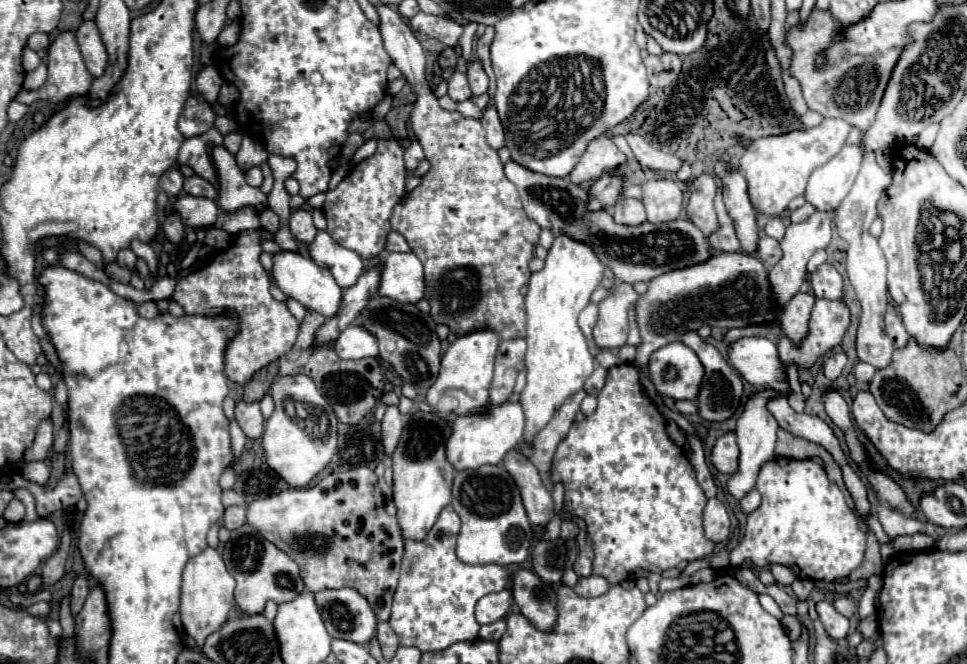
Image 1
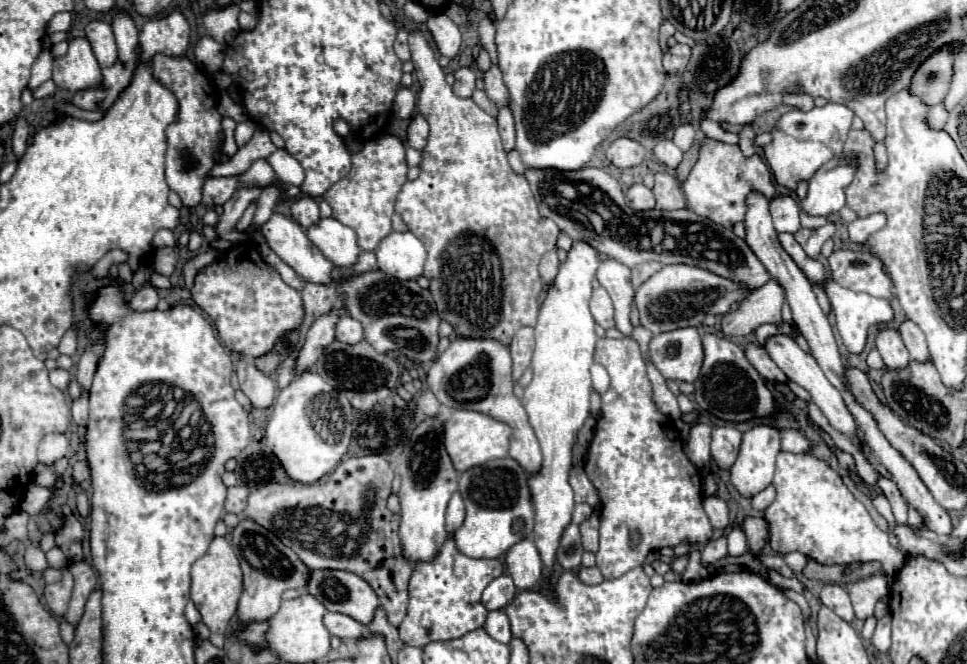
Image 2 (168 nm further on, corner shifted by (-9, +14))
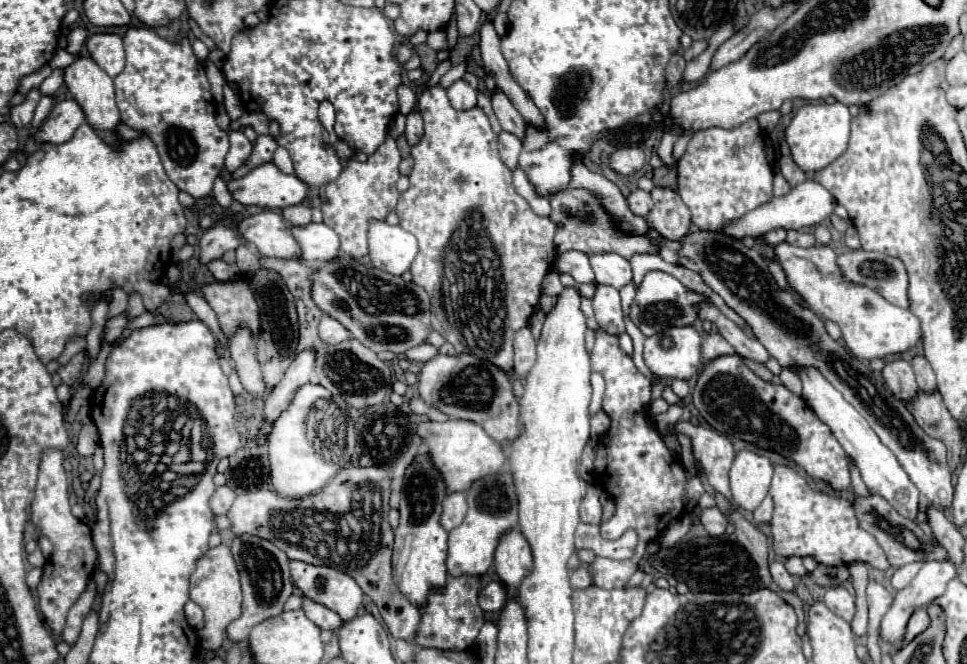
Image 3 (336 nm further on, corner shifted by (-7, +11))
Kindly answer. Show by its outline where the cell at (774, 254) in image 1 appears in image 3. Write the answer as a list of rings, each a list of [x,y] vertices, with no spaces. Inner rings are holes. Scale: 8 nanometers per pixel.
[[[781,242],[775,246],[775,256],[787,276],[789,286],[805,300],[805,304],[815,314],[839,324],[845,346],[855,358],[873,360],[901,354],[915,346],[915,342],[921,338],[919,320],[909,310],[889,304],[879,294],[871,292],[871,288],[847,284],[839,276],[839,268],[835,264],[837,254],[829,246],[799,248],[789,242]]]

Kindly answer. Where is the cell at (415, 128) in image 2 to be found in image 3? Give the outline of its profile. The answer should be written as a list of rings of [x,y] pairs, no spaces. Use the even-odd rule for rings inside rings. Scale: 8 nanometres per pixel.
[[[411,112],[407,116],[407,126],[405,126],[405,138],[409,142],[409,146],[415,146],[423,136],[423,120],[419,112]]]

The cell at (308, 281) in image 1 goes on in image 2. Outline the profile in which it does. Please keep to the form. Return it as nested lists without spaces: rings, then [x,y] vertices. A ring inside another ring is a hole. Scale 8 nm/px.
[[[273,213],[267,223],[261,225],[261,233],[269,247],[289,265],[303,281],[329,283],[333,263],[321,255],[321,251],[307,239],[305,229],[297,221]]]

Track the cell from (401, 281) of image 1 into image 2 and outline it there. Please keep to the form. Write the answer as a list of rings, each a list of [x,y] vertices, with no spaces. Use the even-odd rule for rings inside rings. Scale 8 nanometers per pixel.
[[[391,231],[381,239],[375,255],[377,267],[401,281],[423,275],[423,265],[427,259],[425,245],[411,231]]]

